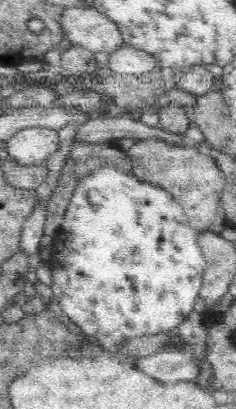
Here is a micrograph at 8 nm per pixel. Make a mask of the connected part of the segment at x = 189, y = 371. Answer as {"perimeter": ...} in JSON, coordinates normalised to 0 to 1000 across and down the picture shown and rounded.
{"perimeter":[[[822,758],[746,800],[763,829],[775,834],[775,846],[725,844],[669,863],[653,863],[653,868],[581,875],[568,897],[636,922],[678,917],[695,936],[703,932],[737,932],[737,936],[763,932],[847,934],[847,878],[873,880],[873,834],[881,834],[869,785],[886,773],[890,768]]]}

